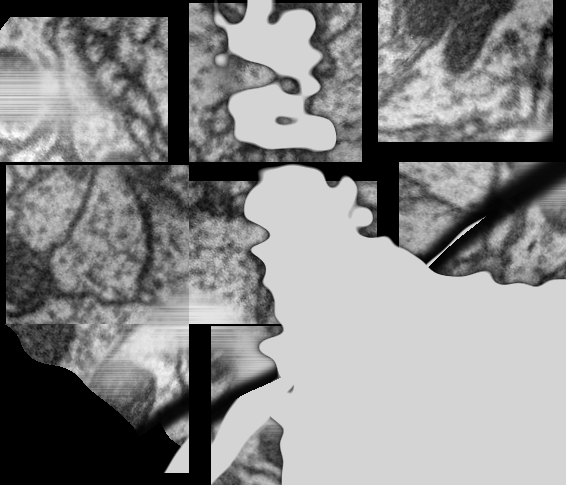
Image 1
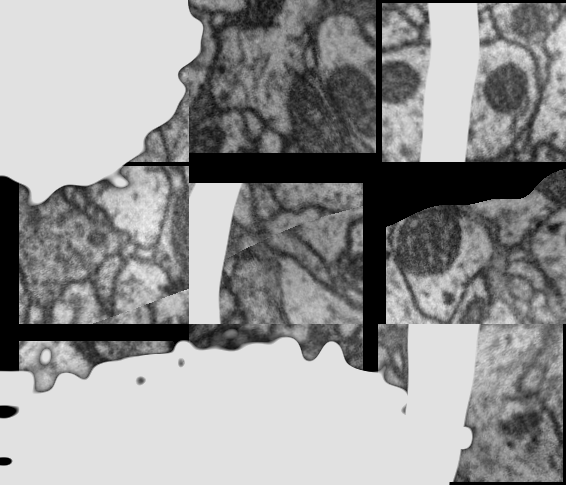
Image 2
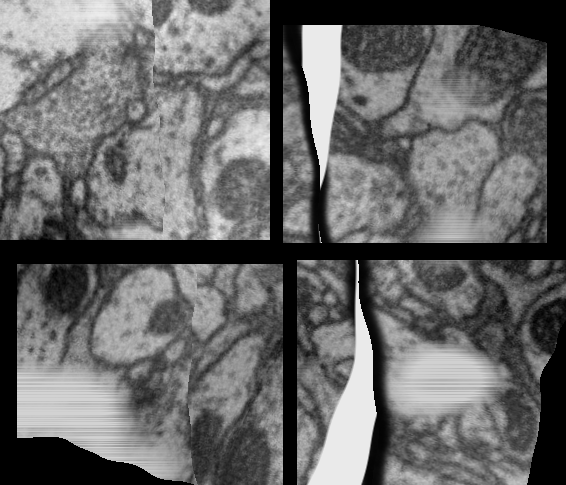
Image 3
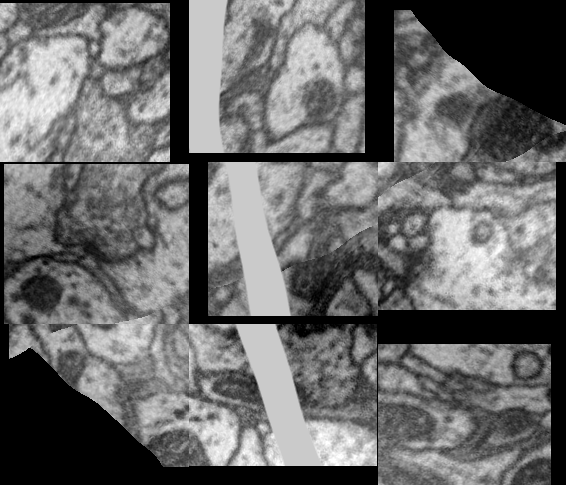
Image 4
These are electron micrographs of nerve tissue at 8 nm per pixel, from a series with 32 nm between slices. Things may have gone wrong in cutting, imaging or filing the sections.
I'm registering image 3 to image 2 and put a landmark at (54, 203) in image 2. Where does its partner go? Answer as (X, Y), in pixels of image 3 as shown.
(81, 77)

